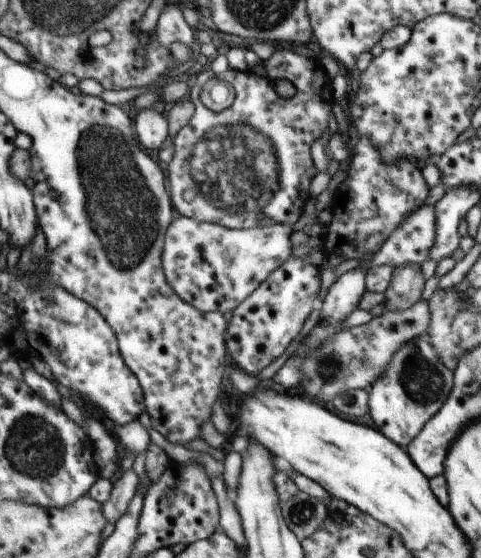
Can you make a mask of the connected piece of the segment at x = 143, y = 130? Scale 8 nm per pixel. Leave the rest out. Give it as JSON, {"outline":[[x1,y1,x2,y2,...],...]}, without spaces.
{"outline":[[144,109,136,113,136,125,138,125,138,139,144,145,144,149,148,149,148,153,156,155,172,141,168,113]]}

